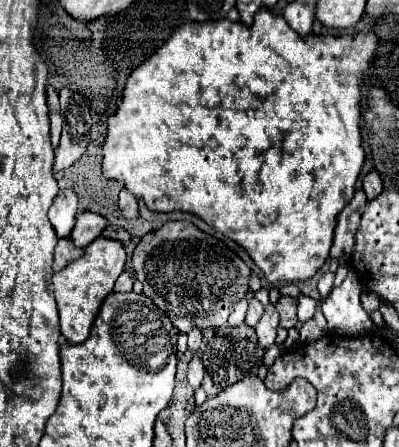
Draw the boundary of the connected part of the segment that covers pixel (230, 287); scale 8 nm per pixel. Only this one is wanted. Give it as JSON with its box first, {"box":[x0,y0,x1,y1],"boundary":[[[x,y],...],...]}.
{"box":[131,221,249,333],"boundary":[[[169,221],[161,229],[147,233],[133,251],[131,267],[143,283],[143,293],[165,311],[181,333],[189,333],[193,327],[227,325],[233,305],[249,295],[249,265],[223,241],[187,221]]]}

